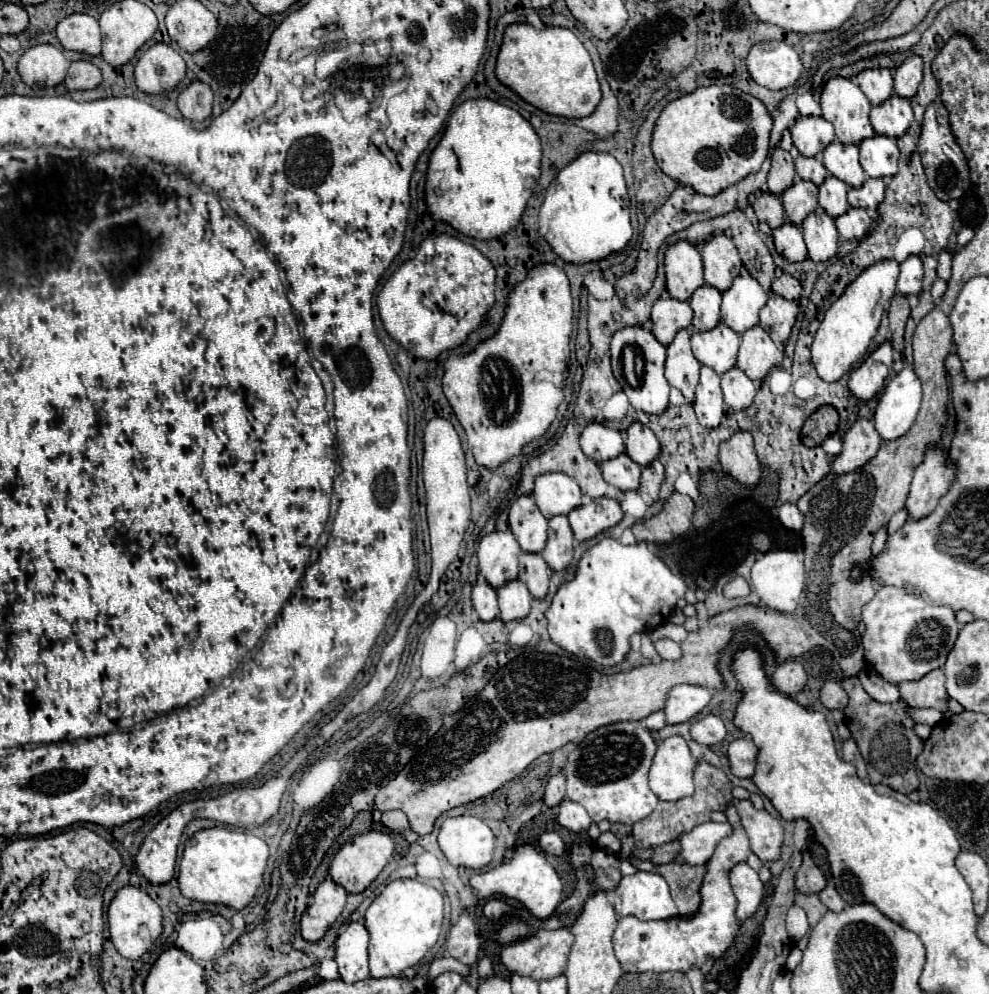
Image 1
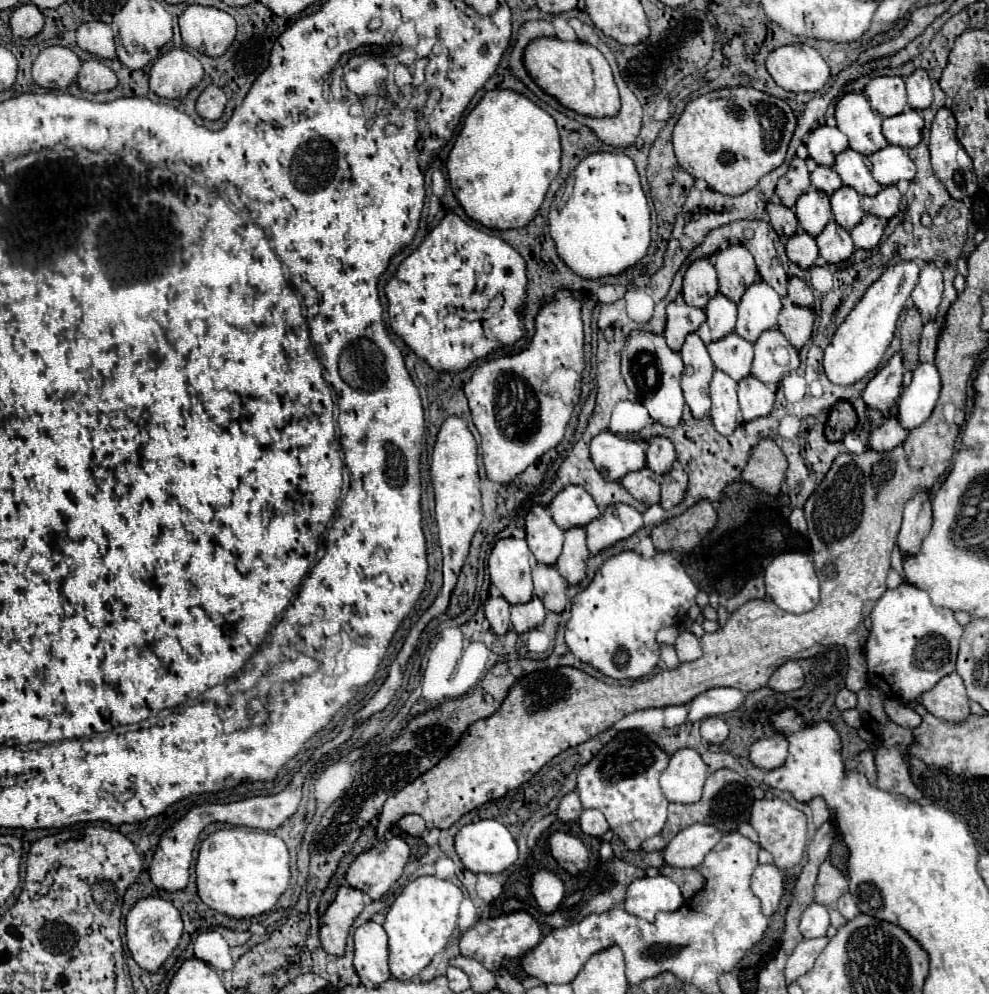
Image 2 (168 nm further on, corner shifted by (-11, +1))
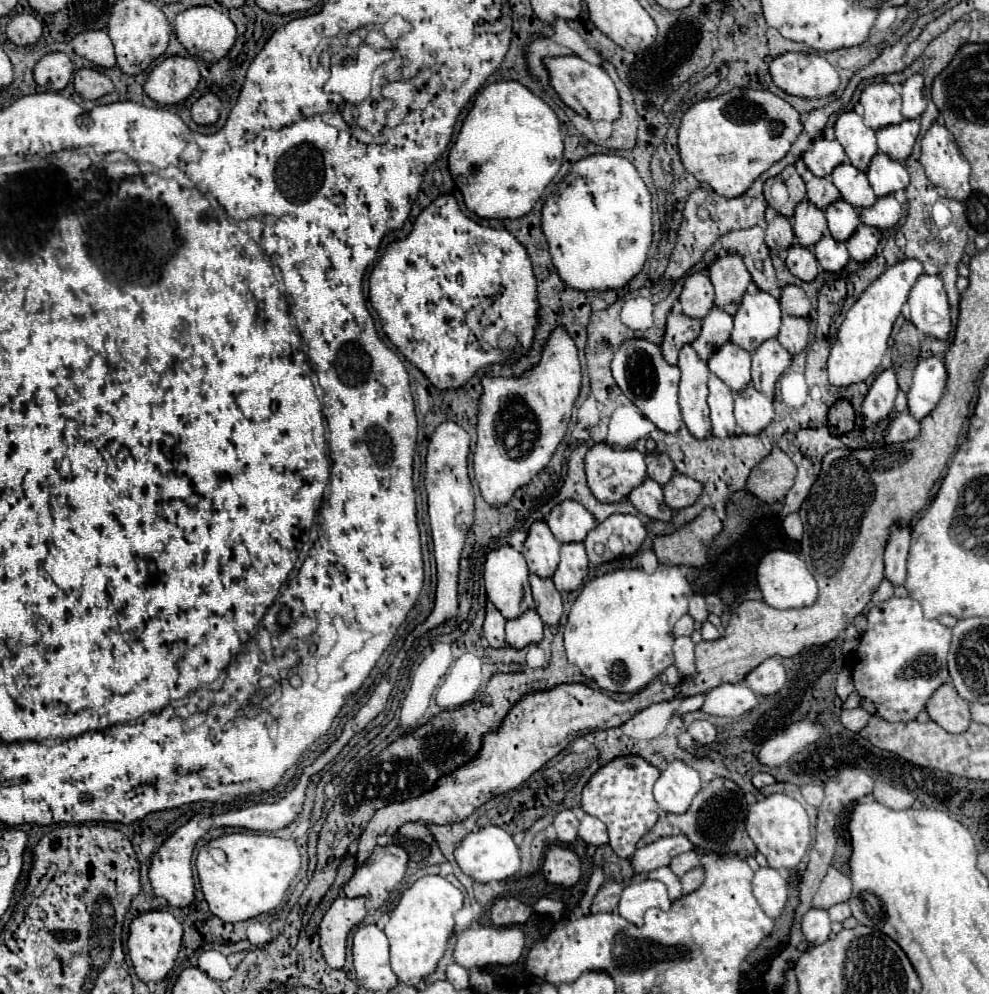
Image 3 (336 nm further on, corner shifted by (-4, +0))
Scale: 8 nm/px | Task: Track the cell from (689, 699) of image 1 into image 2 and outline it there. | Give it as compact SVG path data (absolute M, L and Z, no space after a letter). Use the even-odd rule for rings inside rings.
M710 688L688 704L688 720L704 720L736 710L744 702L744 692L736 688Z

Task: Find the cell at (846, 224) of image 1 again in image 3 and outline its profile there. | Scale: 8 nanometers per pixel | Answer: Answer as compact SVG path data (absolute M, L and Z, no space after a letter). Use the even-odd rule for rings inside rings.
M861 225L851 235L851 239L847 241L847 249L849 249L851 259L855 259L859 263L869 261L875 255L879 241L881 241L881 231L879 229L869 227L869 225Z

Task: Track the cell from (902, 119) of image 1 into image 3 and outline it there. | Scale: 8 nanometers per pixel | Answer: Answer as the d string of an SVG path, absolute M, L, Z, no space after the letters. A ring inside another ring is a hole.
M903 121L899 125L889 125L877 131L877 145L881 153L887 153L887 157L895 159L895 161L905 161L911 151L913 145L917 141L921 127L919 121Z

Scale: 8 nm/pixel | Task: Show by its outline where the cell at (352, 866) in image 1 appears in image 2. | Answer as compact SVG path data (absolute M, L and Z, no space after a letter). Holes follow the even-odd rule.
M400 836L382 840L378 846L356 856L346 872L346 882L372 900L378 900L400 878L408 856L410 848Z

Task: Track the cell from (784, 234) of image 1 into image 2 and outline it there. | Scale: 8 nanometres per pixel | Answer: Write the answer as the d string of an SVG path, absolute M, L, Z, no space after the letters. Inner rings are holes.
M798 230L794 236L788 238L786 254L788 254L790 262L798 264L800 268L810 268L814 264L814 260L818 258L818 246L808 232Z

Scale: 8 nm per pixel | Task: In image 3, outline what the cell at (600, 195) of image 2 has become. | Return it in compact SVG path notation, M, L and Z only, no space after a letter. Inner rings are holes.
M603 153L579 159L569 175L543 205L543 233L549 243L553 265L563 283L577 291L607 291L627 285L645 265L653 241L651 193L633 163L621 155Z

